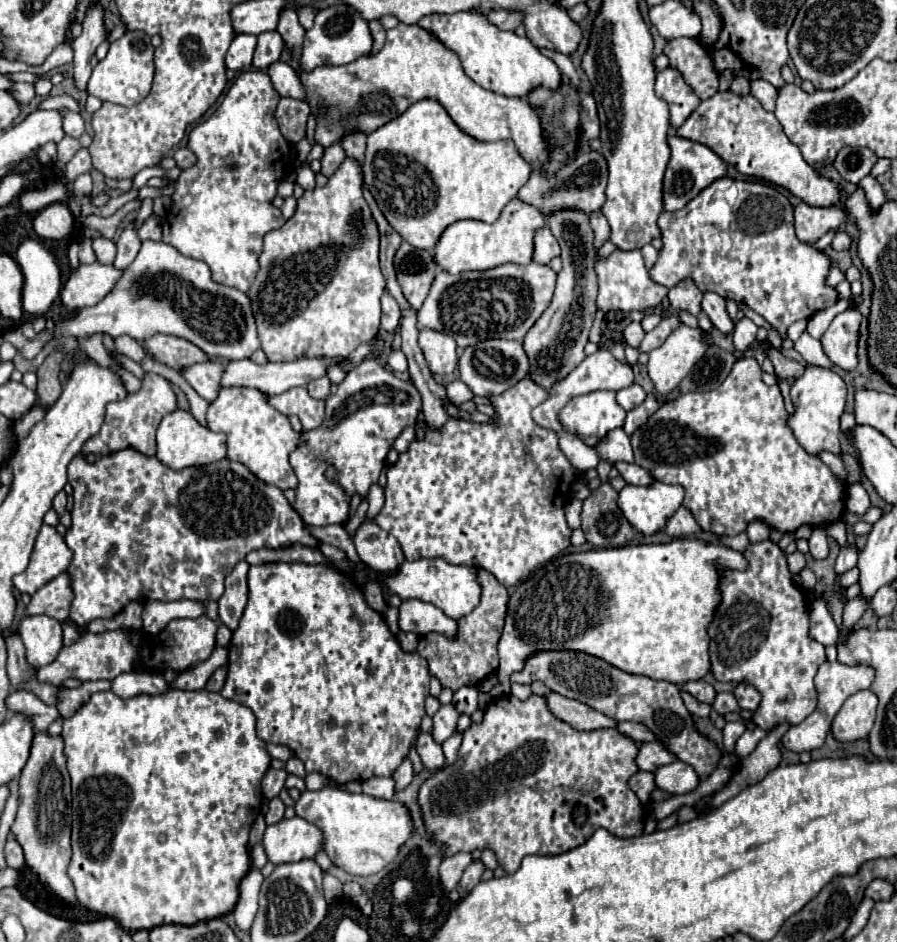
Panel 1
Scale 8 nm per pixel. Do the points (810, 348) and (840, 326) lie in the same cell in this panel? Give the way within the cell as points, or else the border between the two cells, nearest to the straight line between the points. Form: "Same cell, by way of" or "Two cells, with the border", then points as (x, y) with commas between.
Two cells, with the border (820, 339), (821, 343), (823, 344), (823, 349), (825, 350), (825, 353), (827, 353), (827, 355), (829, 356), (829, 359), (831, 359), (832, 364)

